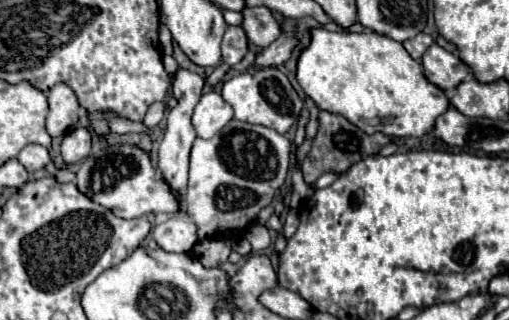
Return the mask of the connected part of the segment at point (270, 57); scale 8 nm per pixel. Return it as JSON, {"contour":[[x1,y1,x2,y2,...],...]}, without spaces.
{"contour":[[283,33,277,41,273,41,267,49,263,49,257,59,255,59,255,65,259,67,277,67,281,63,285,63,289,57,291,57,291,51,295,49,295,45,299,43,299,39,295,37,295,33]]}

